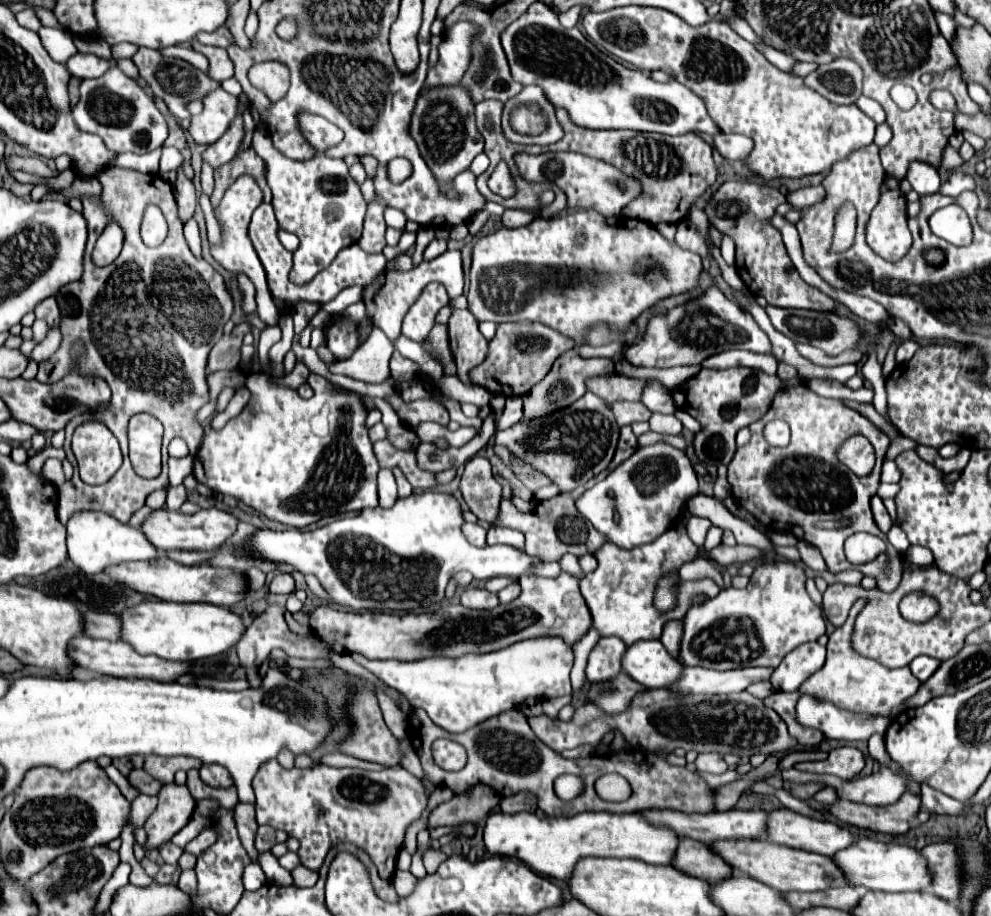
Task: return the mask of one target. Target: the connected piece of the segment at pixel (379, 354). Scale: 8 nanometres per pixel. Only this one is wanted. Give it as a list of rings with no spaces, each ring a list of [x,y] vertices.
[[[373,326],[369,338],[363,342],[363,346],[357,348],[357,352],[343,362],[329,364],[327,370],[331,374],[345,374],[361,382],[369,384],[381,384],[391,378],[389,372],[389,358],[393,354],[393,344],[385,336],[385,332],[377,326]]]

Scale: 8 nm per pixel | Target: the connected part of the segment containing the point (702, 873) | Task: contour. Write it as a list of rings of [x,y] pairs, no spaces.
[[[693,838],[679,840],[671,866],[709,884],[731,876],[731,868],[707,844],[701,844]]]

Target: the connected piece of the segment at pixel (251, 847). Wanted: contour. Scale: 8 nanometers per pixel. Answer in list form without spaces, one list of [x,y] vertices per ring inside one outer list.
[[[237,802],[235,804],[235,824],[237,824],[241,842],[243,842],[245,850],[247,850],[247,854],[249,854],[249,858],[255,862],[258,857],[255,848],[255,836],[258,829],[255,806],[245,804],[245,802]]]

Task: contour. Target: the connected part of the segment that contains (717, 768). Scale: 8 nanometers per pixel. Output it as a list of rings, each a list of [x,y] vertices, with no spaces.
[[[715,752],[709,754],[699,754],[695,760],[695,768],[699,772],[709,772],[709,774],[723,774],[727,772],[727,764],[723,762],[723,758]]]

